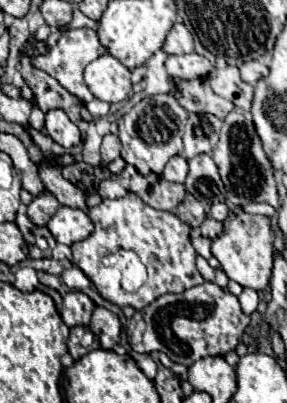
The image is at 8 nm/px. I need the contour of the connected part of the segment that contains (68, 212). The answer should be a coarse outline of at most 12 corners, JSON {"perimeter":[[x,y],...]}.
{"perimeter":[[60,206],[48,230],[60,244],[94,232],[84,210]]}

